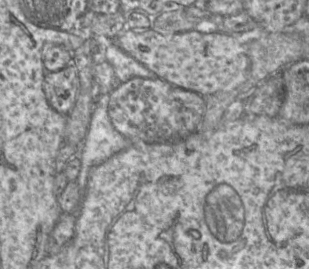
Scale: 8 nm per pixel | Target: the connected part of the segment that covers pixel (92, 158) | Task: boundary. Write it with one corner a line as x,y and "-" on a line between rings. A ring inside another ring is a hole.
110,94
100,95
91,115
86,137
81,145
81,169
76,182
82,193
88,181
90,170
125,150
132,143
120,134
108,115

